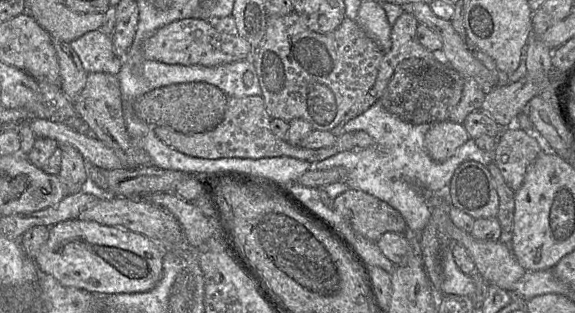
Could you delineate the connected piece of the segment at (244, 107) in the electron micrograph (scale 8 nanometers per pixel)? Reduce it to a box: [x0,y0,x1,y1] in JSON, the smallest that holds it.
[154,96,355,163]

